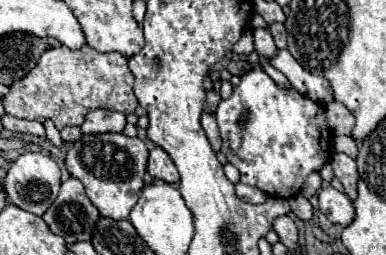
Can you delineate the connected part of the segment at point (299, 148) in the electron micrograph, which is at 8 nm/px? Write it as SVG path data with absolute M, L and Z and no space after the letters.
M252 68L240 76L238 88L234 88L228 100L220 100L216 108L216 120L222 134L222 152L228 162L240 170L240 182L262 190L268 196L292 198L300 192L306 176L320 170L330 158L330 130L324 116L324 106L298 94L294 88L282 90L262 68Z

